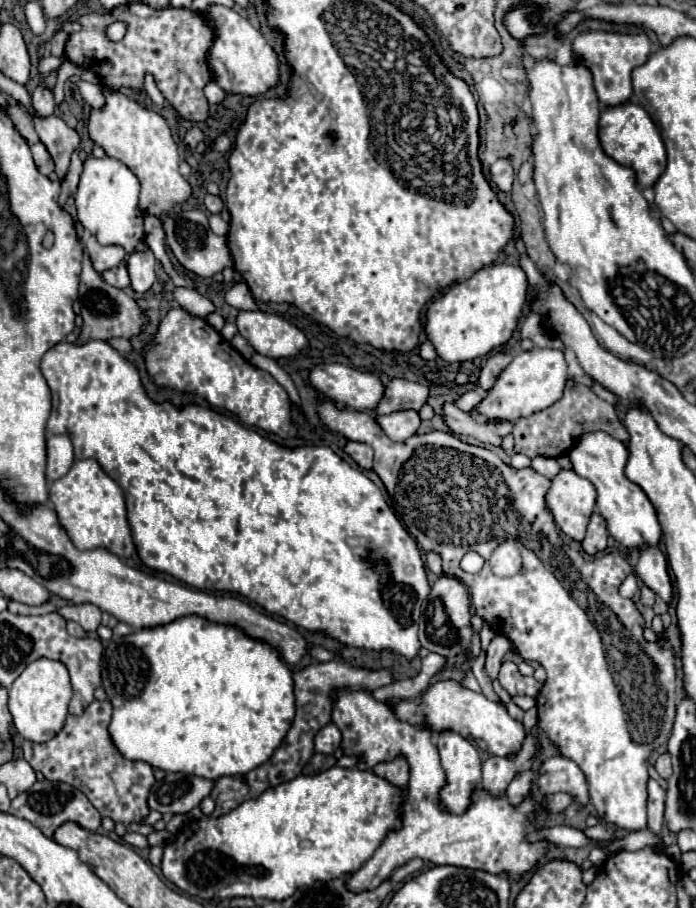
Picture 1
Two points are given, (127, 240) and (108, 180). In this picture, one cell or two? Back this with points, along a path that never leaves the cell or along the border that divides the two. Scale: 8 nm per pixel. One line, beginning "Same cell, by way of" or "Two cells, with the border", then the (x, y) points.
Same cell, by way of (124, 240), (112, 204)

